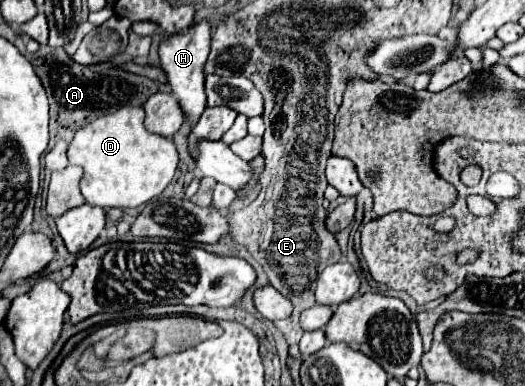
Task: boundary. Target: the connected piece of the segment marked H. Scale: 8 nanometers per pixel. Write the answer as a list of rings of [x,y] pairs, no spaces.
[[[202,21],[196,27],[190,27],[182,33],[176,33],[174,37],[166,39],[160,45],[160,61],[162,61],[162,71],[166,71],[166,79],[168,85],[172,87],[174,97],[178,99],[182,113],[186,117],[186,121],[194,127],[194,123],[198,123],[200,115],[206,109],[206,93],[204,93],[204,65],[208,59],[208,51],[210,51],[210,23]]]

